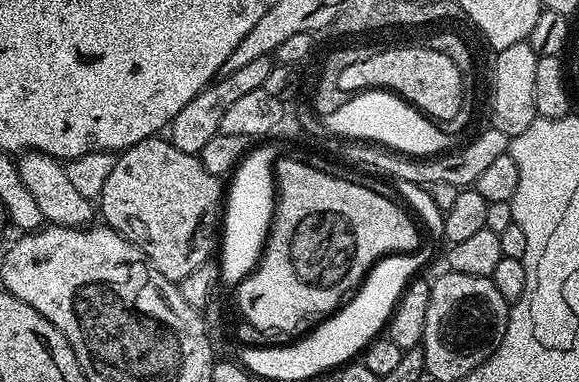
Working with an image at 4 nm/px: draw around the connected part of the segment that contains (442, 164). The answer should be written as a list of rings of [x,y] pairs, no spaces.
[[[487,128],[481,132],[477,138],[472,138],[468,146],[453,148],[447,152],[441,152],[435,156],[405,156],[399,152],[389,152],[384,148],[377,148],[372,144],[352,144],[348,154],[357,163],[369,162],[372,166],[377,166],[384,174],[389,174],[392,178],[401,178],[404,182],[413,182],[420,188],[426,188],[430,184],[454,184],[461,188],[475,187],[478,176],[498,160],[498,156],[509,153],[510,138],[495,128]]]

